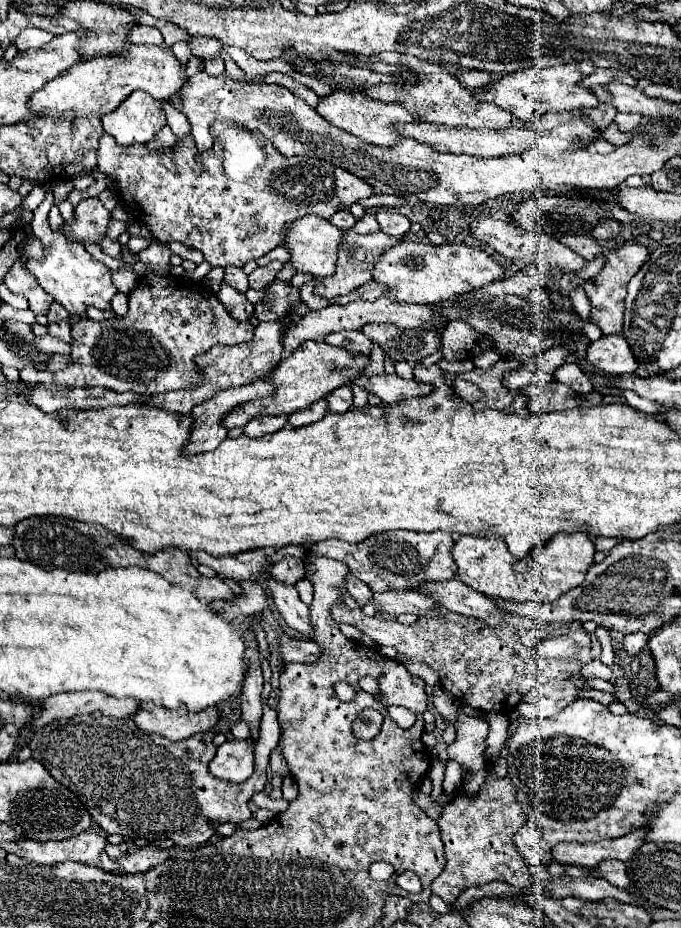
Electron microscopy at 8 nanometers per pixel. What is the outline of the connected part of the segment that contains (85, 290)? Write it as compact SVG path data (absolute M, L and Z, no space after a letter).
M46 187L46 199L40 203L40 207L34 211L34 219L30 223L34 235L42 241L44 245L44 257L42 261L36 259L22 259L26 263L26 269L38 279L40 287L52 295L58 303L64 305L64 309L70 315L84 315L88 307L98 307L98 309L110 309L110 299L116 293L116 287L112 285L110 279L110 269L96 261L82 243L78 241L68 241L62 237L62 233L56 233L48 225L48 211L54 205L54 195L50 187Z

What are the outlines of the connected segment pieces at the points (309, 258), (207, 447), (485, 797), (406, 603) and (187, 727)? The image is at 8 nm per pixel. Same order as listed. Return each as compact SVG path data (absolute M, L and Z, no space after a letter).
M306 215L284 229L284 245L290 251L290 263L298 273L310 273L312 277L328 277L336 271L338 249L342 241L342 231L336 229L328 219L318 215Z
M258 379L254 383L248 383L248 385L242 385L242 387L230 387L230 389L224 389L224 391L218 391L214 397L210 397L208 401L196 405L192 409L192 417L194 417L194 425L190 429L190 439L188 443L184 445L182 449L182 455L196 455L196 453L206 453L206 451L214 451L222 441L224 437L228 435L228 429L222 425L222 417L236 405L242 405L246 401L252 401L252 399L258 399L258 397L268 397L270 393L274 393L274 385L268 381L268 379Z
M460 715L456 733L458 739L448 745L448 753L454 753L454 761L472 771L472 775L462 787L458 801L448 803L437 821L446 849L446 869L438 879L432 881L432 893L442 897L448 905L454 903L456 897L468 887L484 885L490 881L504 881L516 889L526 889L534 881L534 875L512 841L512 835L524 825L526 815L516 803L514 787L510 781L506 777L498 779L484 759L488 723L478 717Z
M386 591L386 593L374 593L370 603L366 603L362 607L362 611L366 615L376 615L376 613L384 613L390 617L402 615L402 613L414 613L414 615L428 615L430 609L440 607L438 603L434 603L428 595L424 593L416 593L416 591Z
M140 701L140 707L142 709L134 715L134 723L142 731L164 735L170 741L182 741L196 733L210 731L220 719L220 709L206 709L198 713L198 717L190 717L186 709L172 711L172 709L162 709L160 705L142 703L142 701Z

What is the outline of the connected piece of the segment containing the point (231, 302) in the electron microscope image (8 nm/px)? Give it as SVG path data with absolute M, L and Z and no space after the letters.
M222 283L218 299L222 301L222 305L230 313L230 317L234 317L236 321L250 321L250 317L254 315L254 305L246 299L246 295L238 293L236 289L232 289L226 283Z

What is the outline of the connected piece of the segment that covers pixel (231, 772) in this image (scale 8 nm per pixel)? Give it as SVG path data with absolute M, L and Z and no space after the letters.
M250 737L220 745L210 763L210 773L230 783L244 783L254 773L254 745L250 745Z

